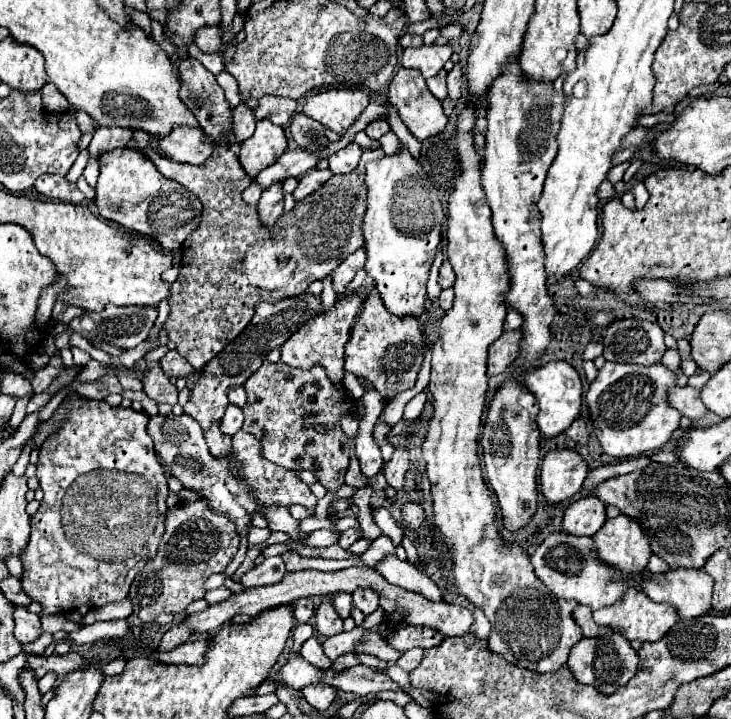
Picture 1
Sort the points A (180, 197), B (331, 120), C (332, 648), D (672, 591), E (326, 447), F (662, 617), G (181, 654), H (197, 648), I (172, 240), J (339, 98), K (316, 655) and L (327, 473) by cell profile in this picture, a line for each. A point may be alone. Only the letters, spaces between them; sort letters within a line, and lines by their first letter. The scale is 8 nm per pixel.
A I
B J
C
D
E L
F
G H
K

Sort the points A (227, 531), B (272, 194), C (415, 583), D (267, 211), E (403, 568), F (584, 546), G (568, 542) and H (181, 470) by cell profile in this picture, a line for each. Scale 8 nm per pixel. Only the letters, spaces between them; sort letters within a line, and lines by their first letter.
A
B D
C E
F G
H

